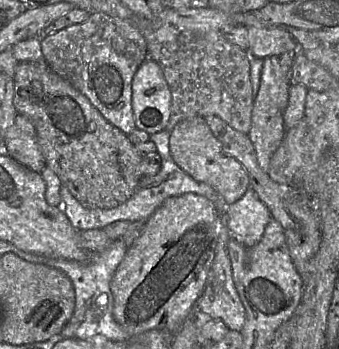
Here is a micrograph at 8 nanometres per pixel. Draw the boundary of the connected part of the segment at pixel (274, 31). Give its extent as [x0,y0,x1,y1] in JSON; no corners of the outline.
[247,28,301,60]

